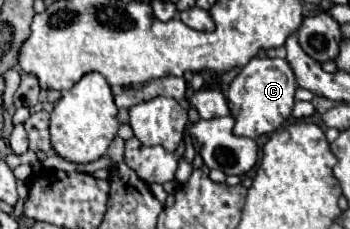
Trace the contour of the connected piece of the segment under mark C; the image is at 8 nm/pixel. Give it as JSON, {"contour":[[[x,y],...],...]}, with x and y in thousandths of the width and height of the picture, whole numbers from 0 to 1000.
{"contour":[[[717,253],[706,288],[689,297],[677,341],[660,358],[649,393],[654,480],[671,515],[671,594],[706,594],[706,603],[740,603],[751,585],[786,576],[826,507],[843,454],[843,393],[849,349],[820,262],[809,253]]]}

